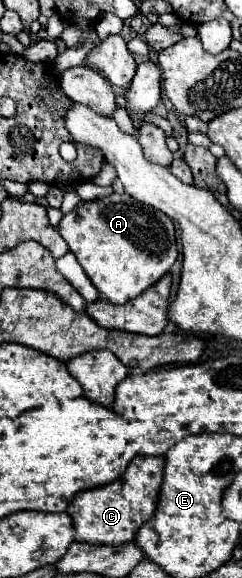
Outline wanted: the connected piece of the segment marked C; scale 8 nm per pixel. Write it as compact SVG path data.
M136 455L130 461L122 479L116 479L104 487L78 493L68 507L68 513L74 519L76 541L102 545L122 545L134 541L138 529L156 513L158 495L164 481L164 465L164 457Z

